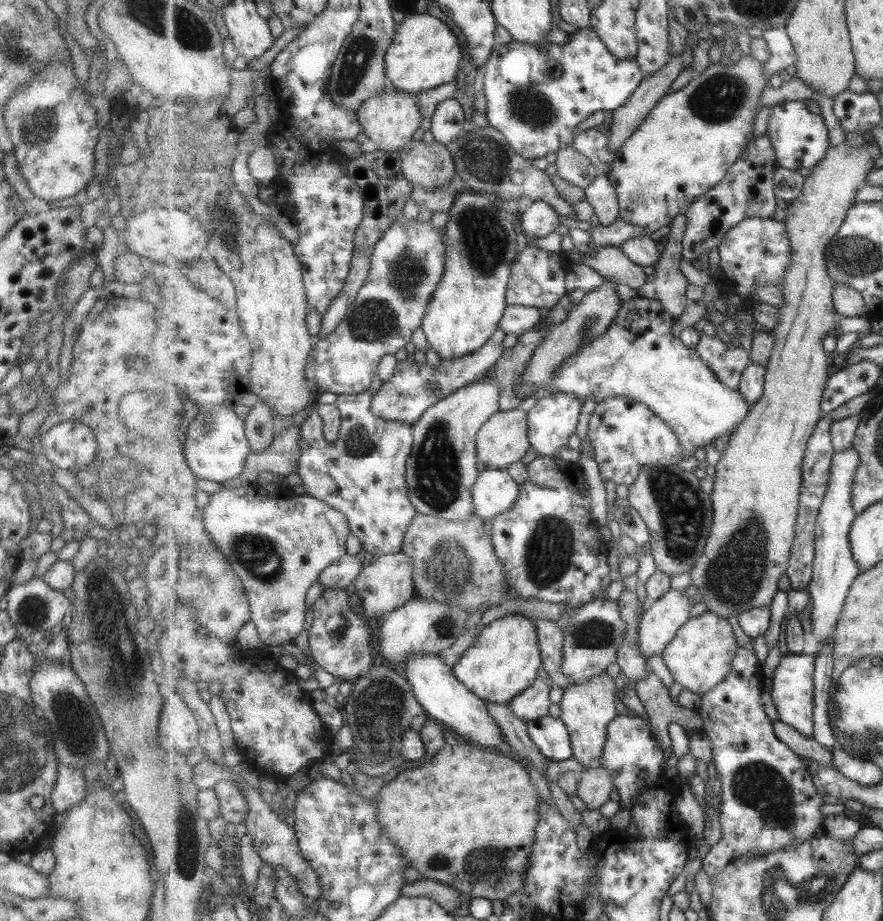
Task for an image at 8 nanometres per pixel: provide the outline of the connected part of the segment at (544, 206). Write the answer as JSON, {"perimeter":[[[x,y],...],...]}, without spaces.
{"perimeter":[[[544,200],[532,204],[520,214],[520,226],[527,238],[549,236],[561,226],[557,209]]]}

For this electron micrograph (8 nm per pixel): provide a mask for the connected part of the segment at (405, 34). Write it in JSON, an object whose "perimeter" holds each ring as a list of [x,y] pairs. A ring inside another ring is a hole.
{"perimeter":[[[425,12],[409,16],[397,28],[393,44],[385,58],[389,85],[409,94],[418,94],[455,81],[463,48],[459,38],[439,18]]]}

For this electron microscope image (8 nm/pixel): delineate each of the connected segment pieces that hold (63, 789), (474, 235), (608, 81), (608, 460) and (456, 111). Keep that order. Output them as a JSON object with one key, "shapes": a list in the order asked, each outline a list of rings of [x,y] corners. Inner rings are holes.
{"shapes":[[[[57,765],[56,780],[50,801],[57,813],[63,814],[70,806],[80,803],[87,792],[83,773],[71,765]]],[[[461,191],[448,214],[445,274],[421,326],[431,348],[443,359],[461,358],[485,346],[508,308],[508,286],[519,244],[513,215],[499,207],[499,201],[490,194]]],[[[591,27],[588,29],[581,29],[579,32],[575,32],[575,34],[570,34],[569,42],[567,42],[567,44],[559,45],[551,43],[546,44],[543,48],[512,39],[510,43],[496,47],[493,55],[490,57],[490,60],[487,63],[484,78],[484,93],[487,102],[485,114],[489,124],[497,128],[499,132],[503,133],[507,137],[509,144],[516,150],[519,156],[523,156],[523,158],[529,158],[531,160],[541,157],[545,158],[549,153],[556,155],[561,147],[573,146],[577,126],[579,126],[579,124],[581,124],[585,118],[589,118],[591,114],[595,114],[595,112],[599,112],[599,110],[602,110],[603,113],[607,113],[620,109],[633,97],[633,94],[636,93],[644,80],[645,75],[643,75],[643,71],[641,70],[641,67],[639,67],[637,60],[630,59],[621,61],[617,59],[615,55],[609,52],[609,48],[602,42],[599,34]]],[[[629,396],[608,398],[597,405],[590,420],[588,438],[604,481],[611,480],[615,485],[630,487],[646,464],[677,464],[677,459],[683,460],[681,443],[670,426],[646,404]]],[[[443,100],[431,118],[430,131],[435,141],[446,145],[453,142],[457,136],[463,135],[468,127],[465,118],[467,116],[463,112],[463,106],[457,100]]]]}

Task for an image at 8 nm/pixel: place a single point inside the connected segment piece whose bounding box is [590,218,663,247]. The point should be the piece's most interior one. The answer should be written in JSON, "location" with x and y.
{"location":[615,235]}

